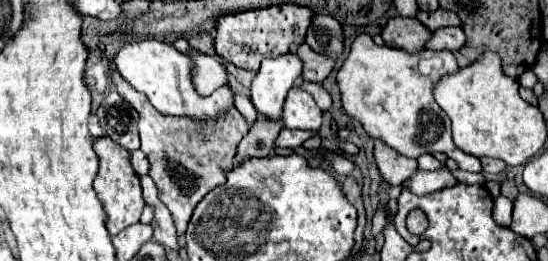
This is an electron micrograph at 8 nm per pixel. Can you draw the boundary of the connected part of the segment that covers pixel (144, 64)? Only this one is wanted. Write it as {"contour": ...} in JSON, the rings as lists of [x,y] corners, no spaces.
{"contour":[[[155,37],[127,41],[115,55],[115,65],[119,65],[119,73],[133,89],[147,95],[157,111],[163,111],[167,115],[187,115],[197,121],[207,121],[233,105],[231,87],[221,87],[209,97],[199,97],[197,91],[191,87],[191,63],[187,63],[187,57],[179,53],[173,45]]]}

